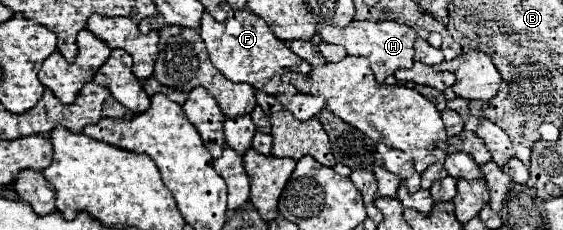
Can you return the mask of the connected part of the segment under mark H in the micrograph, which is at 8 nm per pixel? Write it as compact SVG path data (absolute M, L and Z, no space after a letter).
M354 20L352 24L340 28L340 26L322 26L318 30L318 34L322 36L324 42L328 44L340 44L348 50L350 56L364 56L370 60L370 66L372 66L372 72L374 72L374 78L376 82L384 82L386 76L394 74L398 68L412 68L414 64L414 40L416 40L416 34L410 26L406 24L398 24L398 22L392 22L392 20L384 20L384 22L360 22L360 20Z

